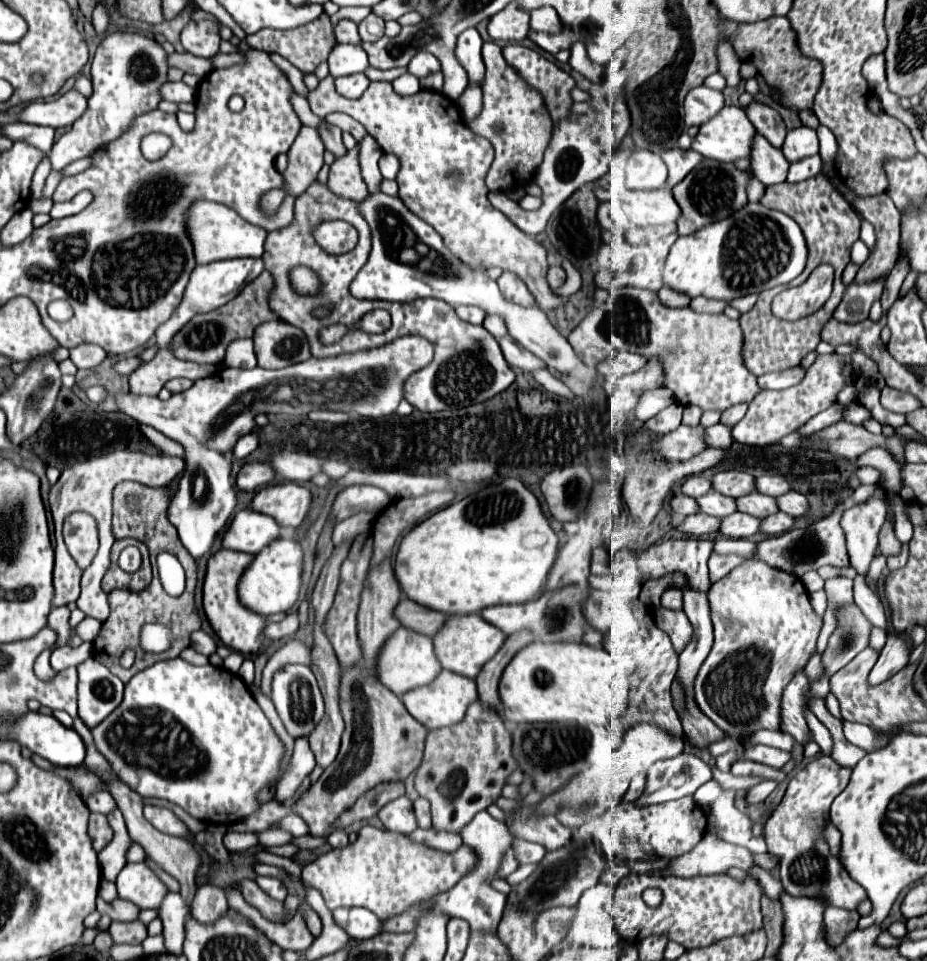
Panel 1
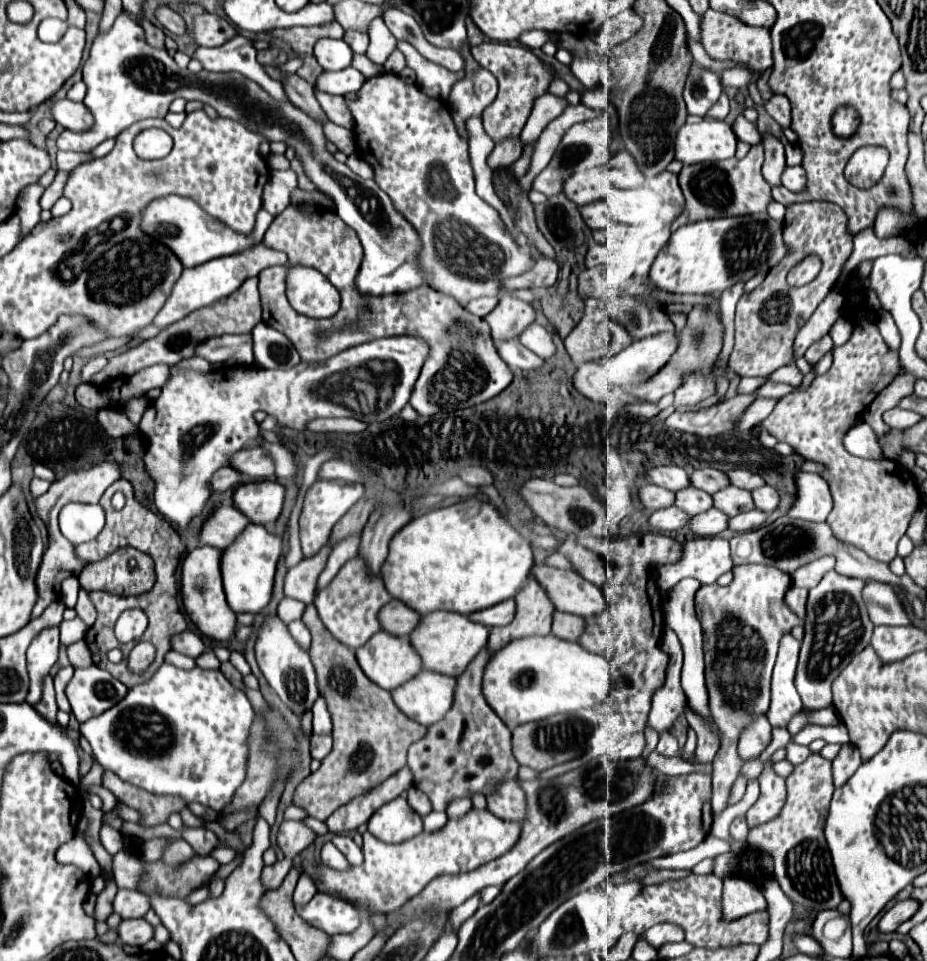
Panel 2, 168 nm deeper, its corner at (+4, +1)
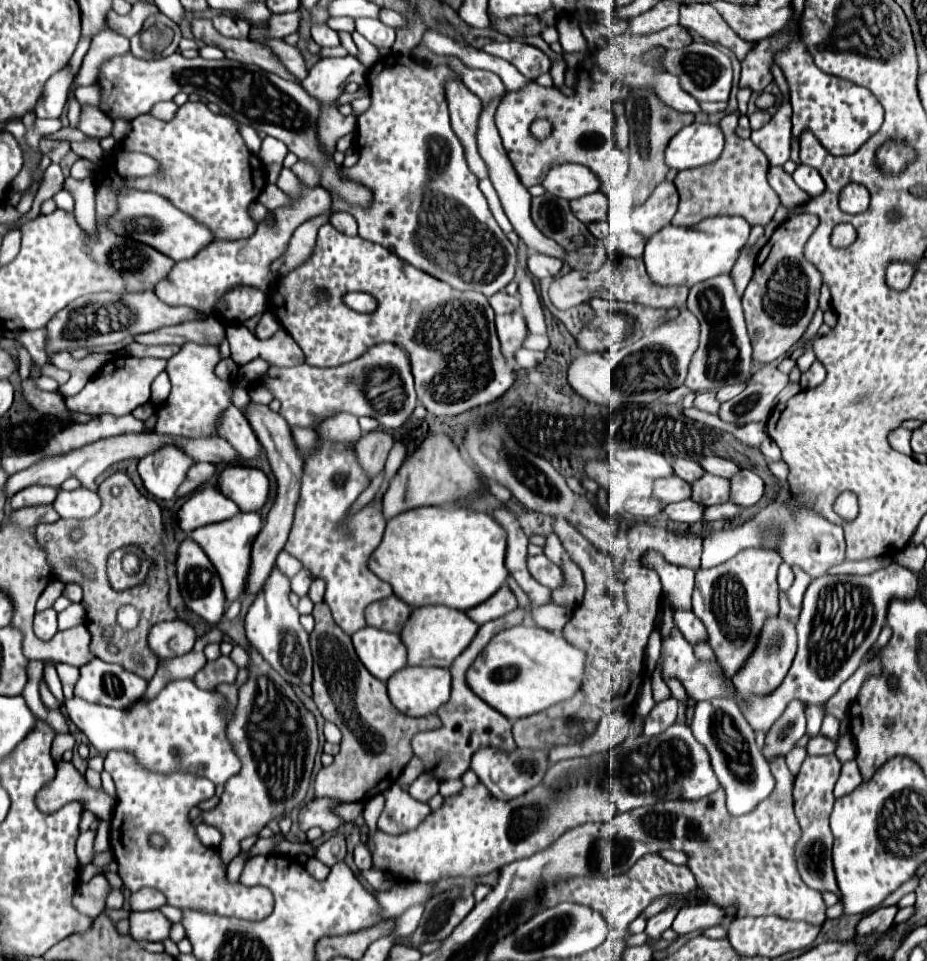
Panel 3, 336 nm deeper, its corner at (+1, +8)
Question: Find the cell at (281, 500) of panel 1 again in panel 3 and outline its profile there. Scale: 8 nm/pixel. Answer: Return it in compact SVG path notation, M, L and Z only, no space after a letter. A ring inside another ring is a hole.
M226 467L218 477L220 491L232 499L240 511L260 511L270 495L270 481L260 469Z

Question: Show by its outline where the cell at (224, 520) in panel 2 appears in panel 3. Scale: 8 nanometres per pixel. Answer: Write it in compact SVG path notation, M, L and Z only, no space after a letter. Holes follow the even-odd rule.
M204 487L204 491L194 493L178 511L178 523L182 531L190 537L192 531L204 525L220 523L238 515L240 509L228 497L224 497L214 487Z

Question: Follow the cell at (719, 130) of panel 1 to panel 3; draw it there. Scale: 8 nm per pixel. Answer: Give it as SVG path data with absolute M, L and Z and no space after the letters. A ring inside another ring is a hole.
M694 121L682 127L666 147L666 163L672 169L692 169L716 161L724 151L724 133L716 123Z

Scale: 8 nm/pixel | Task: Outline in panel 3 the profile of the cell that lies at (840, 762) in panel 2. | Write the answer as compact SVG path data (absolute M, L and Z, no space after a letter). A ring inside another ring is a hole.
M852 759L852 761L846 761L846 763L842 765L842 771L840 771L840 777L838 777L834 795L836 795L836 797L848 795L848 793L854 791L860 783L862 783L862 775L860 775L858 763L856 763L854 759Z

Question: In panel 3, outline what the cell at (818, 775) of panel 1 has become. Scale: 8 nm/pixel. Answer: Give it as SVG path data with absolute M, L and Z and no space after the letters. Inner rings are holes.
M820 755L820 757L806 757L794 783L794 809L802 829L802 835L794 847L794 857L798 863L798 873L802 881L820 893L832 891L838 893L838 883L832 867L832 833L828 827L828 817L834 803L834 783L838 779L842 763L836 755Z

